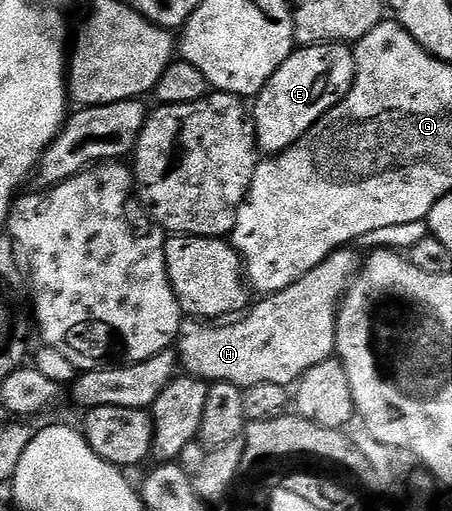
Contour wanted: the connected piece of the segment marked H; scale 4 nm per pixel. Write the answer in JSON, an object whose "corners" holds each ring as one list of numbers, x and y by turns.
{"corners":[[336,250,290,287,255,302,243,319,209,323,185,316,175,344,183,372,209,383,234,383,243,390,258,383,295,386,310,367,318,367,336,353,338,306,362,264,361,254,354,250]]}

